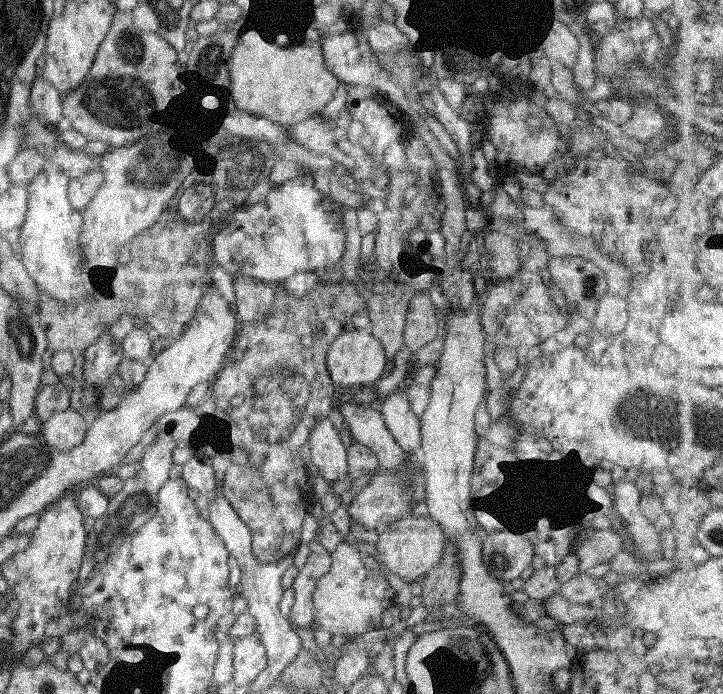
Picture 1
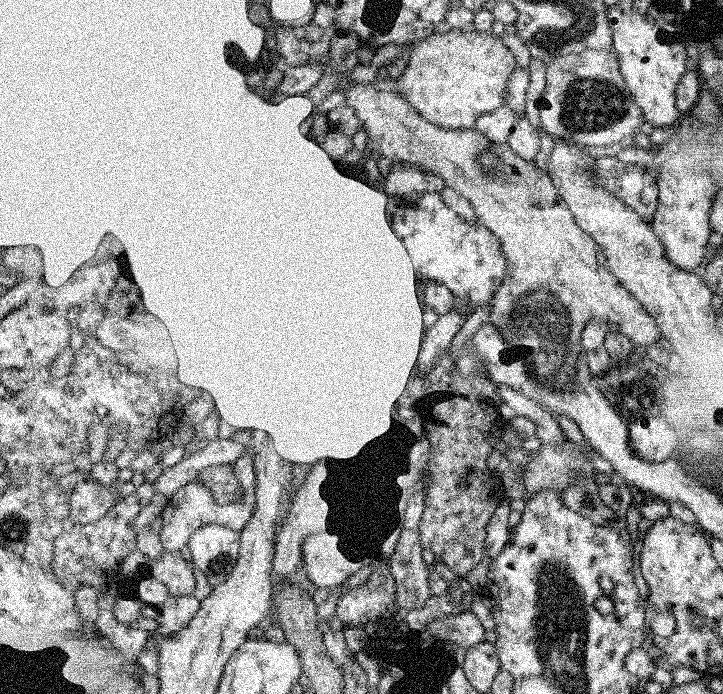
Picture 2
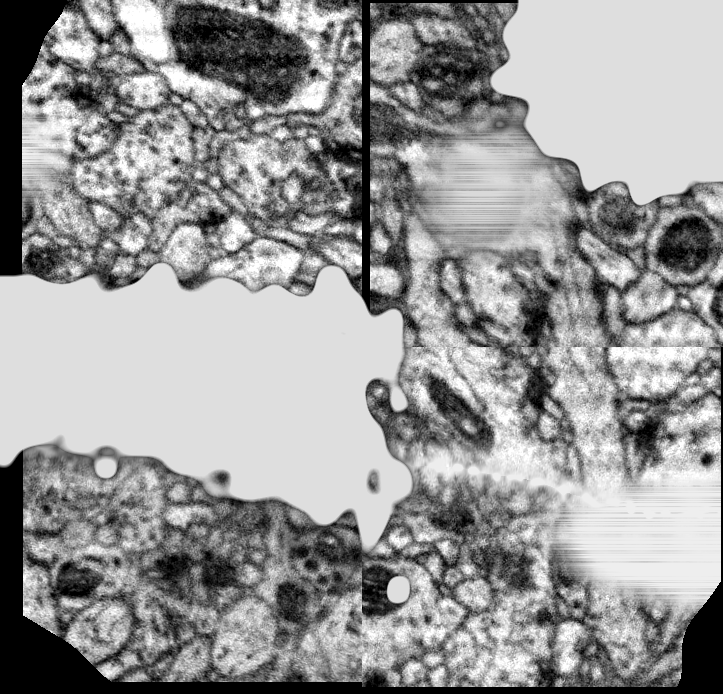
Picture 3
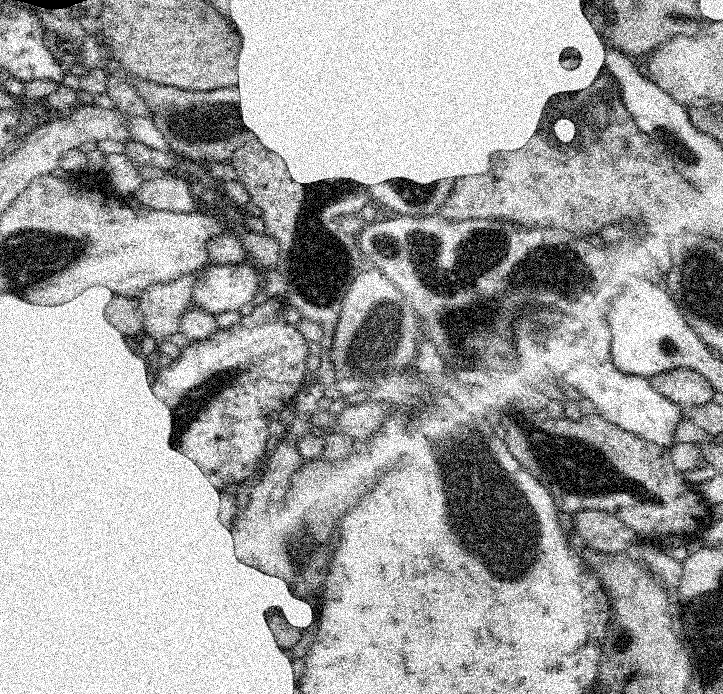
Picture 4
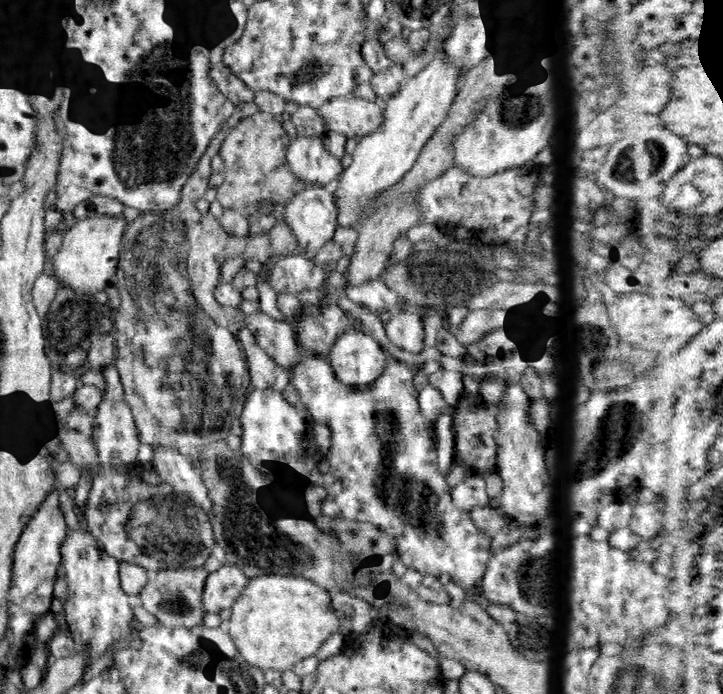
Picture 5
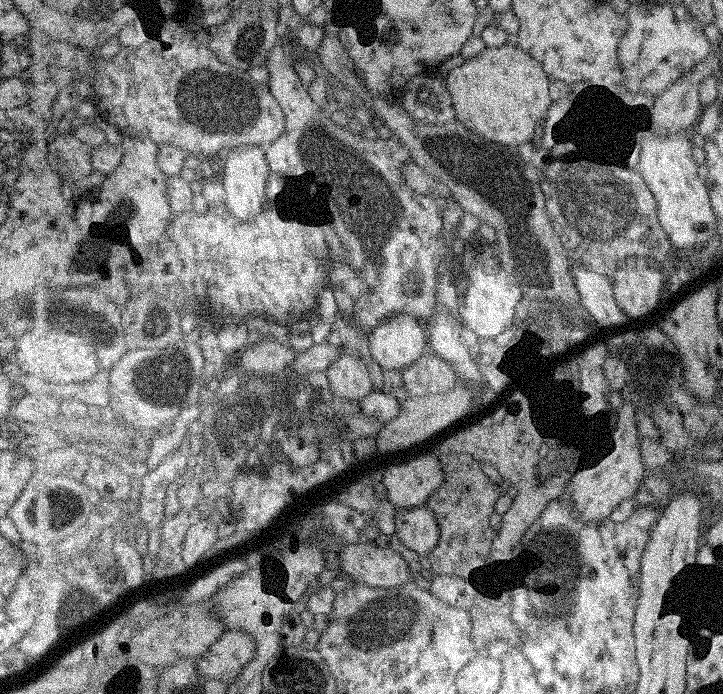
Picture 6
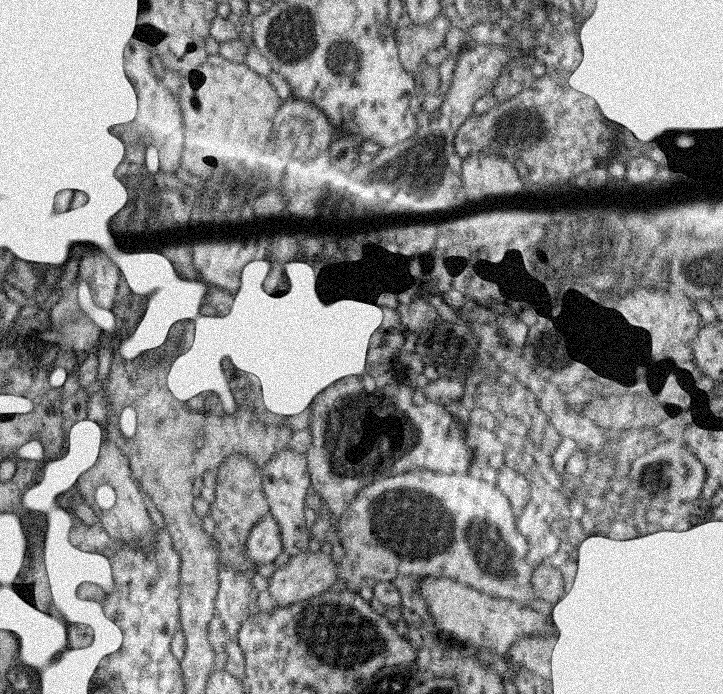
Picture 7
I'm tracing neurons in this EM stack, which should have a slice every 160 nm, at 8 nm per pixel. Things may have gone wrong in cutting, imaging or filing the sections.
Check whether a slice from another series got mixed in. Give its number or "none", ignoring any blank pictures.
4

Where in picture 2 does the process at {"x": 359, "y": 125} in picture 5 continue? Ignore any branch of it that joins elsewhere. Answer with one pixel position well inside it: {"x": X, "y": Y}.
{"x": 331, "y": 558}

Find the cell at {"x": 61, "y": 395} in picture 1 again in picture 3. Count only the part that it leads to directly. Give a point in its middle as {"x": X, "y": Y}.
{"x": 431, "y": 27}

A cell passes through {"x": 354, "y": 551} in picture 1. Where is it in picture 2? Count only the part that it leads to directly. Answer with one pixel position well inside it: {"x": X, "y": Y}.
{"x": 364, "y": 605}

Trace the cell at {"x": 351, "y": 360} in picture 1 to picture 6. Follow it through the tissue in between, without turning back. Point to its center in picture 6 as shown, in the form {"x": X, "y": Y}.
{"x": 395, "y": 344}

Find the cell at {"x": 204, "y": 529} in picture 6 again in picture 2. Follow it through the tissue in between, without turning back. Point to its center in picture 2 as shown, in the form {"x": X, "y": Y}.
{"x": 173, "y": 569}

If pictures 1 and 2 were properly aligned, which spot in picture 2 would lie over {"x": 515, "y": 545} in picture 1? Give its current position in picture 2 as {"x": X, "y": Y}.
{"x": 207, "y": 545}

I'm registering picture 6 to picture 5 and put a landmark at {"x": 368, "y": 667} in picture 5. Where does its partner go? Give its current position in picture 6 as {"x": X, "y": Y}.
{"x": 405, "y": 36}

